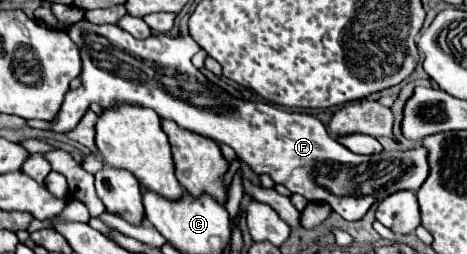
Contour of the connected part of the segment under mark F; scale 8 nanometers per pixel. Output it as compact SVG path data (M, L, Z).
M86 17L72 23L66 33L78 45L82 55L82 73L80 73L80 87L66 93L62 103L62 111L58 115L58 123L52 127L58 133L70 131L86 113L90 103L98 103L104 109L112 109L118 103L132 103L140 107L154 109L162 119L172 119L178 127L188 129L192 133L204 135L216 143L224 143L232 147L240 161L248 163L254 173L268 173L274 183L282 183L292 193L304 195L308 201L324 201L330 203L332 209L342 215L346 221L362 219L368 209L378 203L382 197L398 191L398 189L412 189L418 191L428 177L428 161L426 149L410 149L410 151L382 151L374 155L356 155L346 149L340 141L336 141L320 119L312 115L296 115L284 109L278 109L270 103L262 101L244 101L232 97L228 91L212 85L194 65L192 55L200 51L198 43L190 37L162 37L150 35L146 39L134 39L130 33L122 31L118 25L96 25L90 23Z

